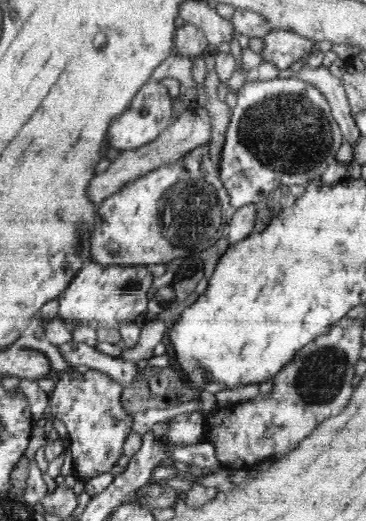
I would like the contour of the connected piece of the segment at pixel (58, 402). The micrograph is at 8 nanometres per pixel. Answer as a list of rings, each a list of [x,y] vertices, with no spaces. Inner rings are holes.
[[[70,369],[55,380],[49,406],[54,418],[67,427],[73,459],[73,475],[85,480],[109,472],[122,456],[125,437],[132,431],[132,416],[121,406],[121,386],[108,374],[86,369]]]

